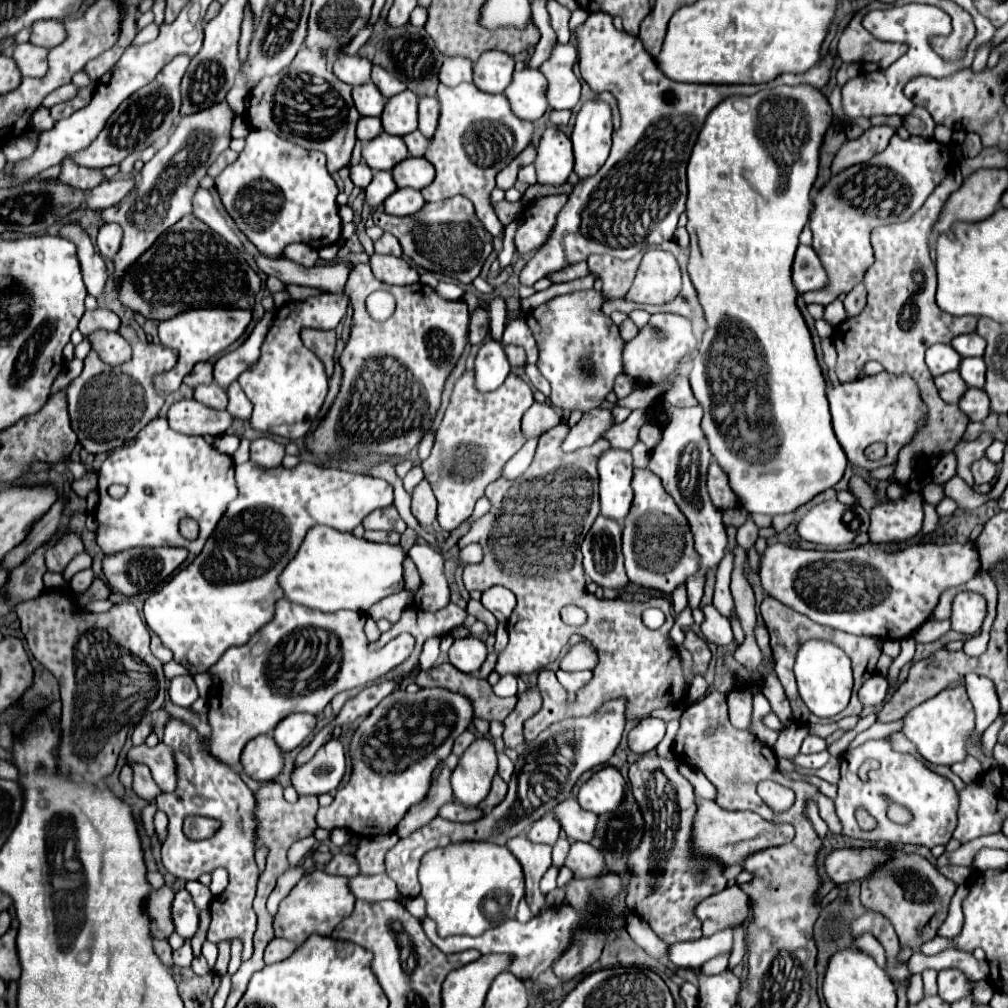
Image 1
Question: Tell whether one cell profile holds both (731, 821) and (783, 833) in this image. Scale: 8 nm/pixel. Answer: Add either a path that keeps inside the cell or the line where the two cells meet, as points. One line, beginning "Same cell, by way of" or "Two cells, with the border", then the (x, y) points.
Same cell, by way of (757, 828)

